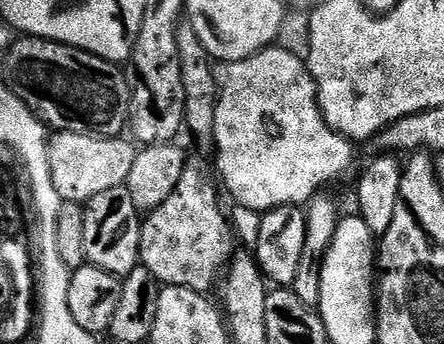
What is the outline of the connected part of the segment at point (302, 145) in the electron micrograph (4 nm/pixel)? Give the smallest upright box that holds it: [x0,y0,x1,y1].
[213,47,354,215]

